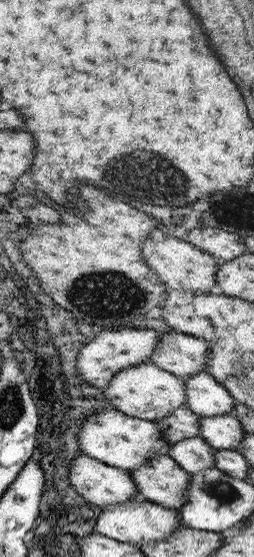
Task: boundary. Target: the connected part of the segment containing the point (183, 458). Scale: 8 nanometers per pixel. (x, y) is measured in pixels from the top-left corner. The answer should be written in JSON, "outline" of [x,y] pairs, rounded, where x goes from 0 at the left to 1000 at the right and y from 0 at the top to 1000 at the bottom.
{"outline":[[[795,785],[728,786],[665,801],[661,819],[744,849],[846,840],[843,804]]]}

